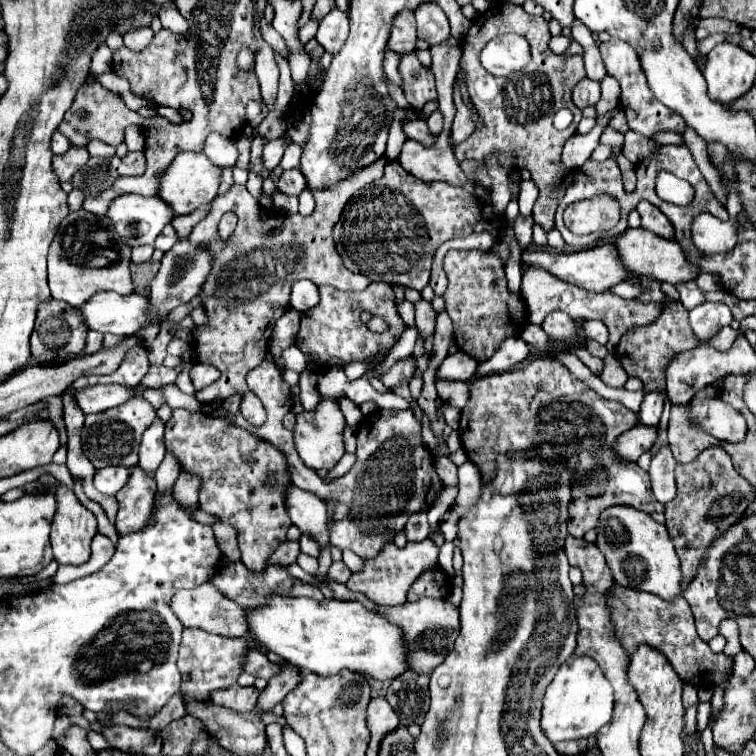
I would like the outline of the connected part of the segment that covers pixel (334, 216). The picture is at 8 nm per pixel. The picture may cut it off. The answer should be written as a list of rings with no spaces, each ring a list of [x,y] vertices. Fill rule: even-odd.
[[[386,158],[360,168],[350,174],[338,186],[330,190],[320,190],[314,194],[316,208],[310,216],[300,214],[272,214],[264,210],[256,198],[244,186],[232,186],[228,194],[214,198],[210,214],[192,230],[190,242],[206,246],[212,258],[212,270],[202,284],[200,298],[208,322],[196,326],[196,358],[202,364],[210,364],[220,370],[220,378],[198,390],[196,398],[200,402],[224,400],[232,394],[248,392],[246,374],[256,368],[268,354],[268,340],[274,328],[276,316],[286,310],[290,300],[290,288],[296,280],[312,280],[316,286],[330,284],[338,290],[364,290],[370,280],[362,274],[350,272],[336,252],[332,240],[332,228],[338,222],[346,202],[362,186],[382,178]],[[234,210],[238,216],[238,226],[228,240],[218,238],[218,222],[224,212]]]

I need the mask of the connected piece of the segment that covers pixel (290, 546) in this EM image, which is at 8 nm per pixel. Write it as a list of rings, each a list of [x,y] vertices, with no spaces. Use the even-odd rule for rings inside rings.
[[[286,540],[286,542],[278,544],[278,548],[276,548],[276,550],[270,554],[270,558],[268,558],[268,564],[270,564],[270,566],[272,566],[272,564],[288,566],[288,564],[296,562],[296,556],[298,556],[298,552],[300,552],[300,546],[298,546],[298,542],[290,542],[290,540]]]

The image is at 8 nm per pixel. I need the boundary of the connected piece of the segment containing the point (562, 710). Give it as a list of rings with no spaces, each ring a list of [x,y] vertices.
[[[572,654],[558,670],[550,686],[546,688],[544,708],[542,708],[542,730],[550,742],[560,740],[580,740],[594,736],[612,718],[612,686],[604,678],[598,664],[586,656]]]

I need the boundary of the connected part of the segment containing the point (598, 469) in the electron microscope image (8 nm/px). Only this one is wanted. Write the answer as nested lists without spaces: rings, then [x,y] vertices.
[[[538,358],[538,360],[532,360],[532,362],[528,362],[528,364],[524,364],[524,366],[520,366],[520,368],[514,368],[514,370],[510,370],[510,372],[504,372],[504,374],[488,374],[488,376],[482,376],[482,378],[478,378],[478,380],[474,380],[472,384],[470,384],[470,398],[468,398],[468,402],[466,402],[466,406],[462,408],[462,430],[458,428],[458,432],[462,434],[460,436],[460,440],[462,440],[462,448],[466,450],[466,454],[468,454],[468,458],[470,458],[470,462],[474,462],[478,468],[480,468],[480,472],[482,472],[482,480],[484,478],[492,478],[492,474],[494,474],[494,458],[496,458],[496,454],[498,452],[504,452],[504,454],[512,454],[512,452],[516,452],[516,450],[520,450],[520,448],[530,448],[530,446],[538,446],[540,448],[540,454],[542,454],[542,458],[544,460],[552,460],[552,462],[564,462],[564,464],[568,464],[570,468],[572,468],[572,504],[570,504],[570,518],[568,518],[568,532],[572,534],[572,536],[576,536],[576,538],[582,538],[588,530],[592,530],[594,526],[596,526],[596,522],[598,522],[598,514],[606,508],[606,506],[614,506],[614,504],[628,504],[628,506],[632,506],[632,508],[636,508],[636,510],[642,510],[642,512],[648,512],[648,514],[652,514],[652,512],[664,512],[664,506],[654,498],[654,494],[652,494],[652,490],[650,490],[650,478],[648,478],[648,472],[644,472],[638,464],[634,464],[634,462],[624,462],[624,460],[618,460],[616,456],[614,456],[614,452],[612,452],[612,444],[614,444],[614,440],[616,440],[616,436],[618,434],[622,434],[622,432],[626,432],[626,430],[630,430],[630,428],[634,428],[636,426],[636,414],[634,412],[630,412],[626,406],[622,406],[620,402],[610,402],[610,400],[604,400],[602,396],[598,396],[594,390],[590,390],[584,382],[580,382],[576,376],[572,376],[570,374],[570,370],[564,366],[564,364],[560,364],[558,360],[550,360],[550,358]]]

